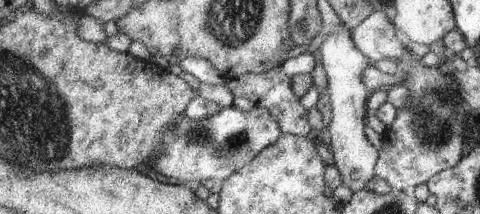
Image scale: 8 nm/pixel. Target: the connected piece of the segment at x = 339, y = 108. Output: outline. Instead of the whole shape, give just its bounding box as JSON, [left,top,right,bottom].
[320,23,380,192]

